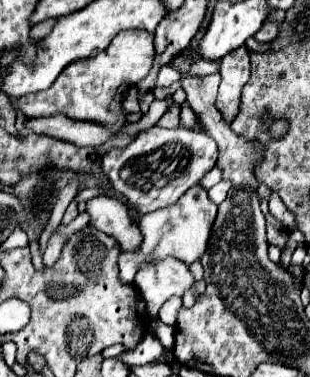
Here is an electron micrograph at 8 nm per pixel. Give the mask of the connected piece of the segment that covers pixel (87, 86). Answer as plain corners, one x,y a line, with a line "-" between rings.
123,31
119,33
109,47
87,59
87,61
73,61
63,69
63,73
55,79
55,83
43,91
33,93
27,97
17,99
17,109
25,117
49,117
63,113
77,121
91,121
105,125
107,129
121,129
123,123
127,123
127,111
121,105
123,95
135,81
141,81
151,71
155,59
155,47
153,47
153,35
147,31

